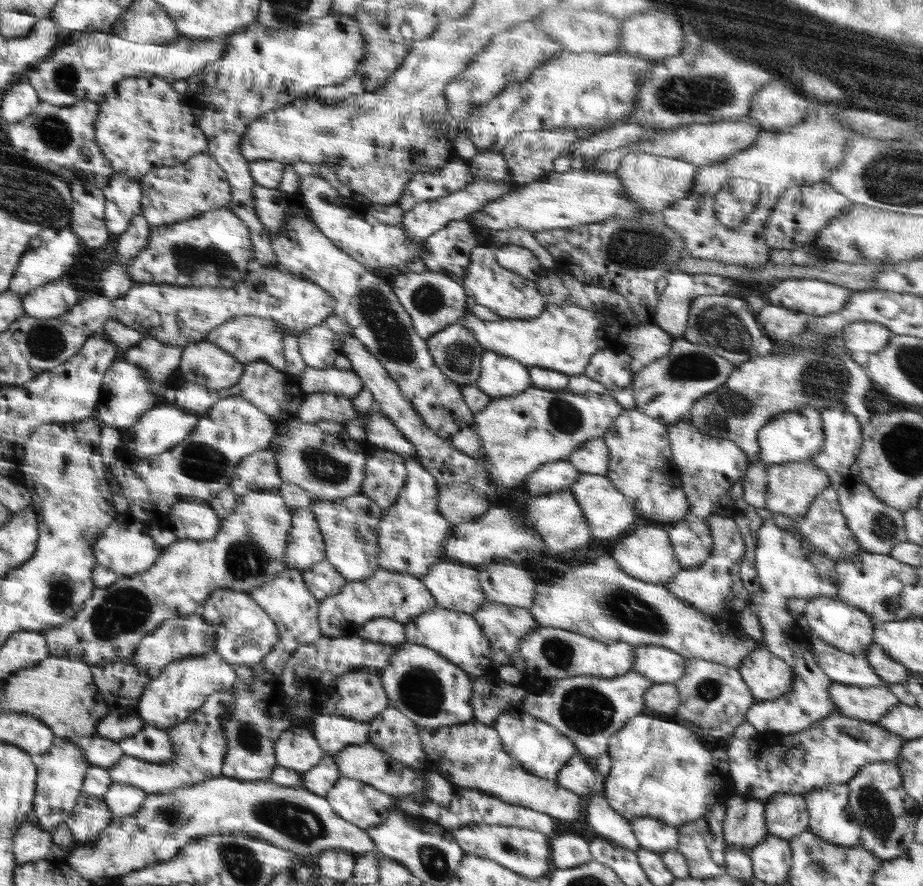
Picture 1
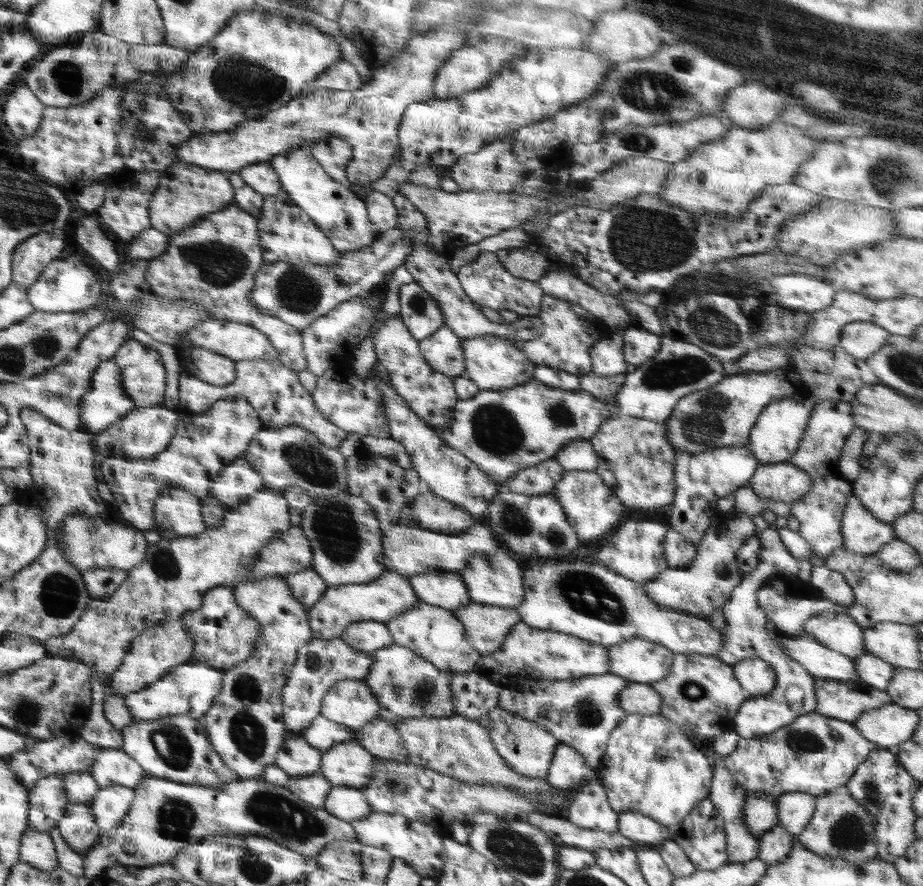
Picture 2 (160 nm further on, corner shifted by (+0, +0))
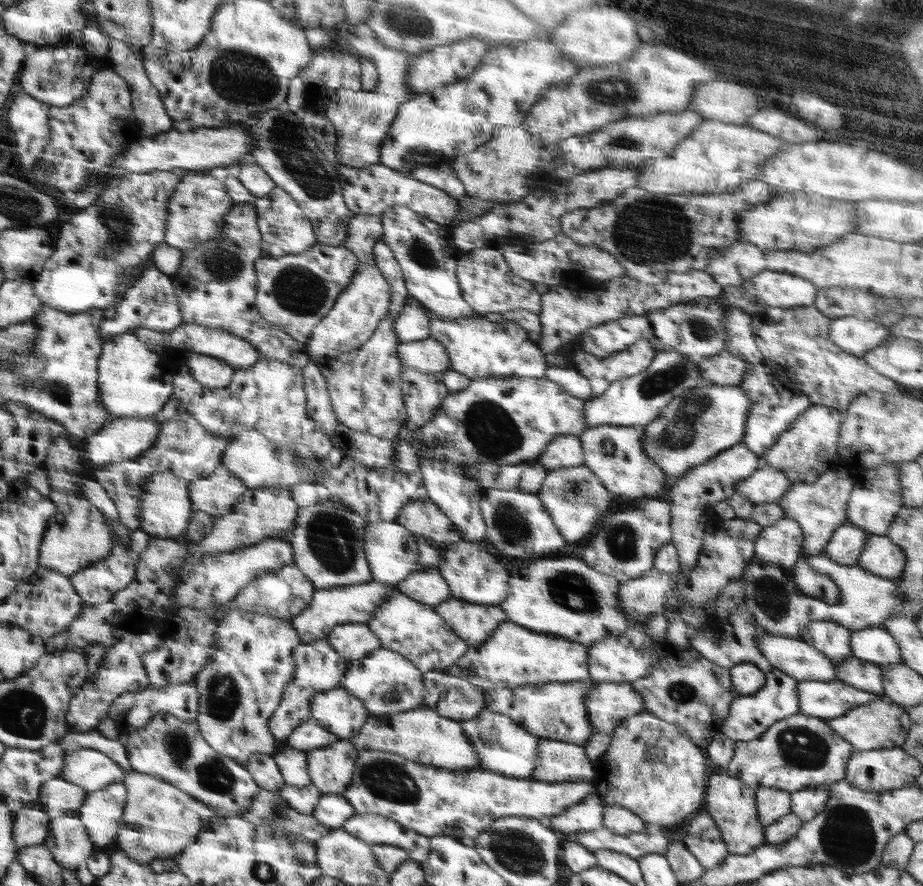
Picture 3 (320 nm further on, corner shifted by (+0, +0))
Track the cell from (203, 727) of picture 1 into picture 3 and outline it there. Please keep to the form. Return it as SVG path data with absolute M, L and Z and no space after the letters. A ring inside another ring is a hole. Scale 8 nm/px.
M80 749L68 752L59 777L80 785L86 792L102 790L109 784L123 782L125 772L119 764L97 750Z

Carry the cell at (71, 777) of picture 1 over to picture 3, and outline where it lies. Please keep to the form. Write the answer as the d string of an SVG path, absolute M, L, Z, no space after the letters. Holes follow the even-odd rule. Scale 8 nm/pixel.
M37 800L18 812L14 824L14 841L18 848L43 844L50 834L50 820L52 818L43 812L43 806Z

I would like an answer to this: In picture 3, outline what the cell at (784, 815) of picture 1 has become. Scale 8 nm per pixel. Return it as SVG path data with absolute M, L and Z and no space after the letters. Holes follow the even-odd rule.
M816 785L814 788L791 792L791 812L802 822L812 820L826 806L830 791L828 785Z

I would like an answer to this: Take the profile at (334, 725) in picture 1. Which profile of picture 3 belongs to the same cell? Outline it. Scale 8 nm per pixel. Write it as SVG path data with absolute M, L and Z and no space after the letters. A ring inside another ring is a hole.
M308 719L287 736L286 744L290 748L307 752L330 746L339 739L337 734L326 730L317 720Z

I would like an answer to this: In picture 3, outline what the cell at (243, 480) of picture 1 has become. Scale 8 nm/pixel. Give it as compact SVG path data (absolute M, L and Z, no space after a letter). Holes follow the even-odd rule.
M219 467L212 475L190 482L191 507L216 519L228 514L248 489L234 473Z

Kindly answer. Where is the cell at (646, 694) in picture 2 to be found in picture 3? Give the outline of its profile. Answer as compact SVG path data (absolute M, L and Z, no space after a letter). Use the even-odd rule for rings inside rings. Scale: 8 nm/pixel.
M599 682L592 685L584 699L587 717L591 722L593 733L585 744L585 753L595 763L602 756L611 743L614 729L628 716L644 711L644 703L641 696L630 686L630 683Z

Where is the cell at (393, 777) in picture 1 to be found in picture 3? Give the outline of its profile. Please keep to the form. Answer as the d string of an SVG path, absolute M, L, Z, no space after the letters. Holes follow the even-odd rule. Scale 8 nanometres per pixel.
M339 739L330 746L307 751L311 784L324 795L343 793L350 784L359 752L351 739Z

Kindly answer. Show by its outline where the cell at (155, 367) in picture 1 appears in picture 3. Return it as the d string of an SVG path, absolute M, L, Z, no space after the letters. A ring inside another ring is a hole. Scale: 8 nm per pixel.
M123 332L102 344L103 352L99 356L98 385L100 386L100 401L104 409L110 412L110 420L118 418L146 419L163 410L168 400L174 394L173 377L167 373L162 365L162 357L148 348L144 341L132 332Z

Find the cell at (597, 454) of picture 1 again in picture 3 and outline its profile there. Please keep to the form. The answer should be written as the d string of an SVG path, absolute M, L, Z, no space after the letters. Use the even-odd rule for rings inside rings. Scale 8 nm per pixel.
M570 434L558 436L550 441L536 462L548 470L584 465L584 450L580 438Z

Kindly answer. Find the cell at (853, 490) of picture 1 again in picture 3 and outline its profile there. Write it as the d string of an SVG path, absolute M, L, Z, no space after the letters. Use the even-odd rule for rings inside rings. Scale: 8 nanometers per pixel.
M845 522L834 532L834 536L830 538L830 542L826 544L822 554L838 564L856 565L870 536L872 536L870 533L866 533L856 525Z

